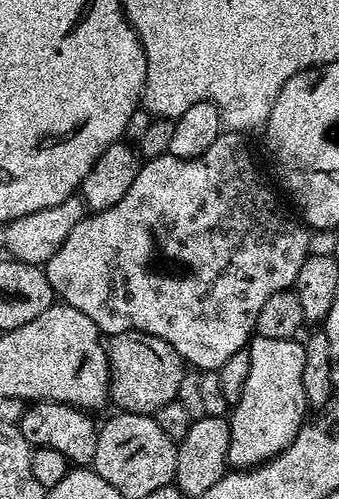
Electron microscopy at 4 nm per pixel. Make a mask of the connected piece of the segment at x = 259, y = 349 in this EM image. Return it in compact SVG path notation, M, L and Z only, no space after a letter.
M257 336L250 341L247 349L251 356L251 372L247 372L243 396L239 396L229 418L229 466L233 468L260 466L286 450L307 418L303 388L304 345L291 338L271 340Z

